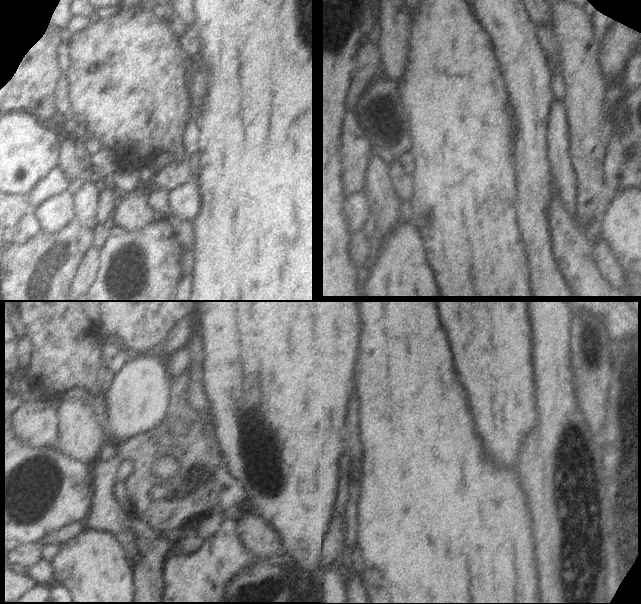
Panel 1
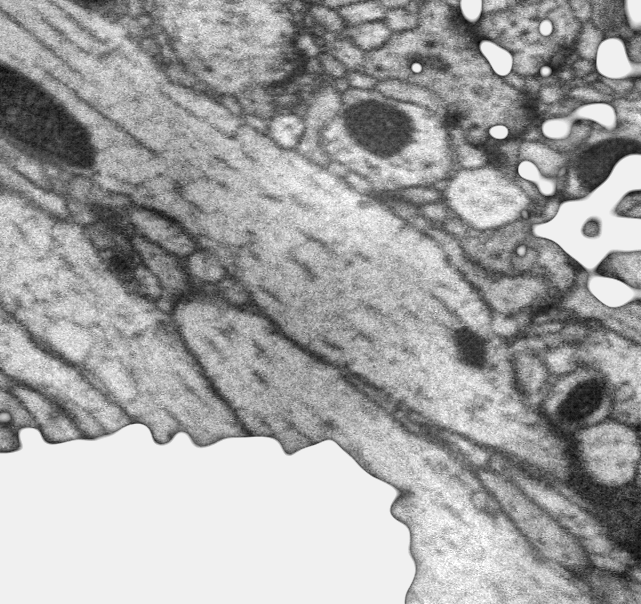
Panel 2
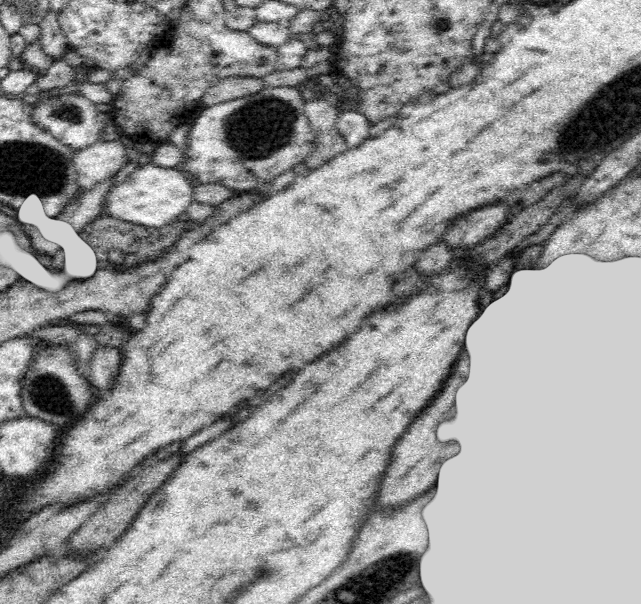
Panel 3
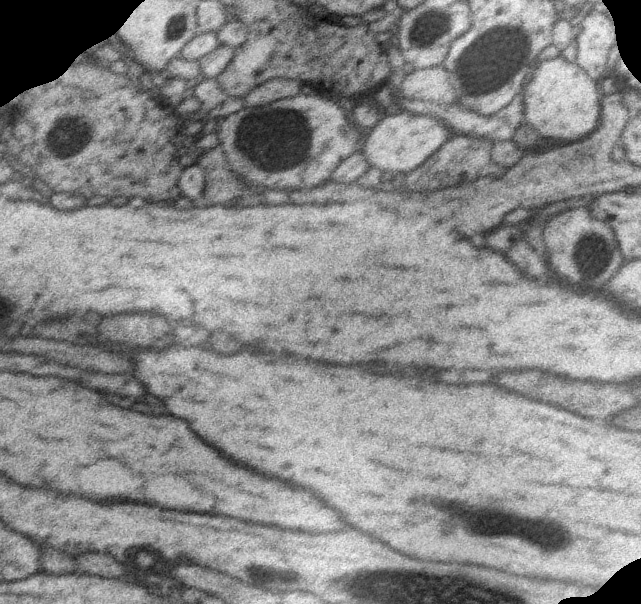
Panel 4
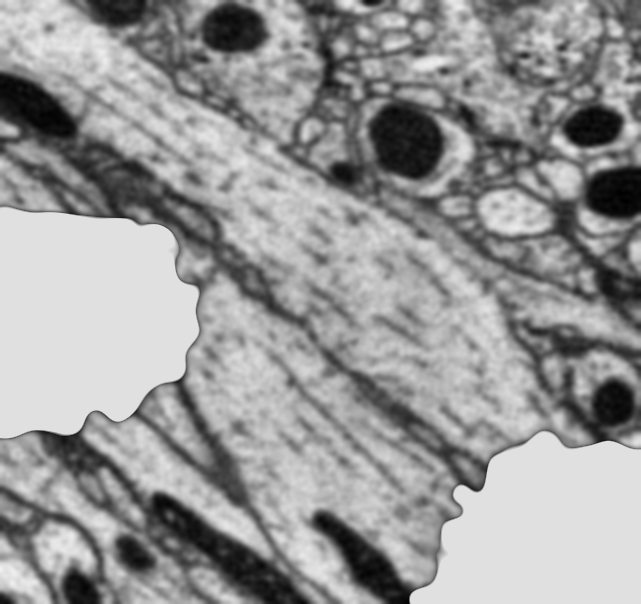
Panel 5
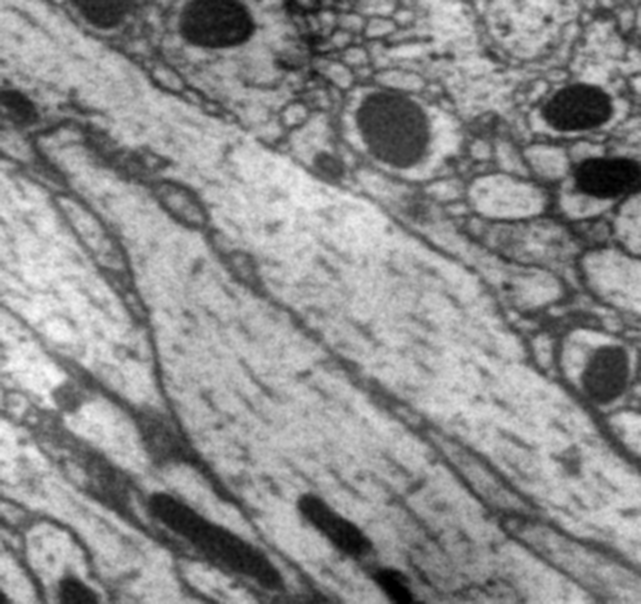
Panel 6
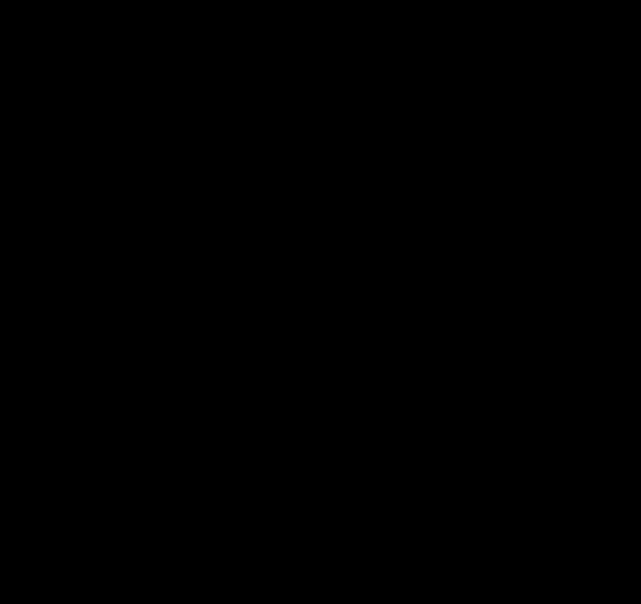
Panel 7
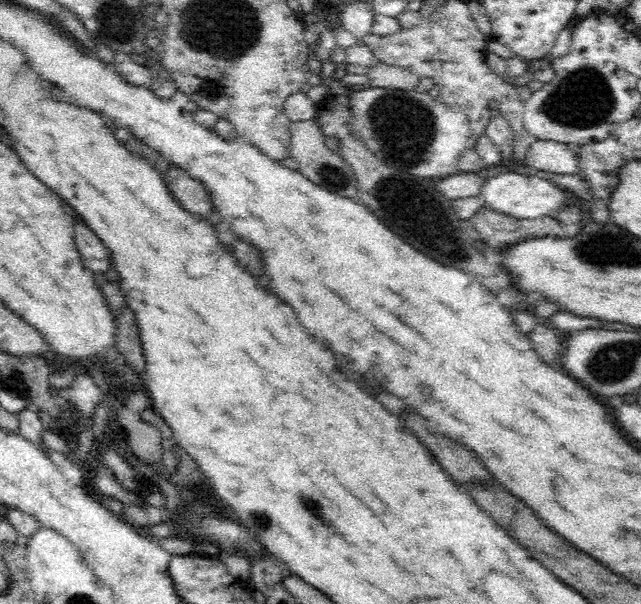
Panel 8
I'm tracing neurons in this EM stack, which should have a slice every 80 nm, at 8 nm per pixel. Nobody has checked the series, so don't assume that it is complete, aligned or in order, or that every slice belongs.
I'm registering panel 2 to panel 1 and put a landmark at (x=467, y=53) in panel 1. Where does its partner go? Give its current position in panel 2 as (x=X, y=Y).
(x=12, y=269)

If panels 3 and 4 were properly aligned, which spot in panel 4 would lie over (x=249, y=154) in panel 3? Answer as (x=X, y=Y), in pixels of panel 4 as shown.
(x=294, y=157)

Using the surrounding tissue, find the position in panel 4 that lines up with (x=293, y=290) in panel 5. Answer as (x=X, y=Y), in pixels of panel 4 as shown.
(x=262, y=323)

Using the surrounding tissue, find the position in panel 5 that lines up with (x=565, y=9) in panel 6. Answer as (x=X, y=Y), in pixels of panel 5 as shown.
(x=585, y=26)

